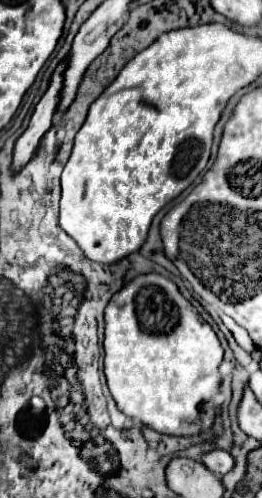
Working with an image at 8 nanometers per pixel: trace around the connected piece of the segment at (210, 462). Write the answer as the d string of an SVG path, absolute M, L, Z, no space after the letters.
M211 450L201 456L201 462L215 474L227 474L233 468L233 458L225 450Z

